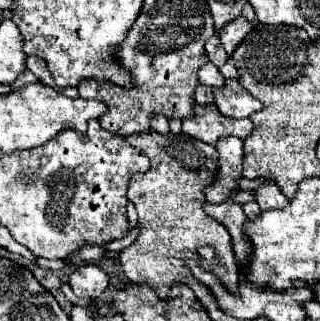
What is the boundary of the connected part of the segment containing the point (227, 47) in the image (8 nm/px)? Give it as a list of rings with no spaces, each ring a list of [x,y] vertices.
[[[238,17],[238,19],[234,19],[232,23],[226,23],[220,31],[218,31],[218,39],[220,39],[220,43],[222,43],[222,47],[224,47],[224,51],[228,53],[228,55],[232,55],[234,53],[234,47],[238,47],[238,43],[242,41],[242,37],[246,37],[246,33],[248,31],[252,31],[256,27],[256,23],[250,23],[246,17]]]

